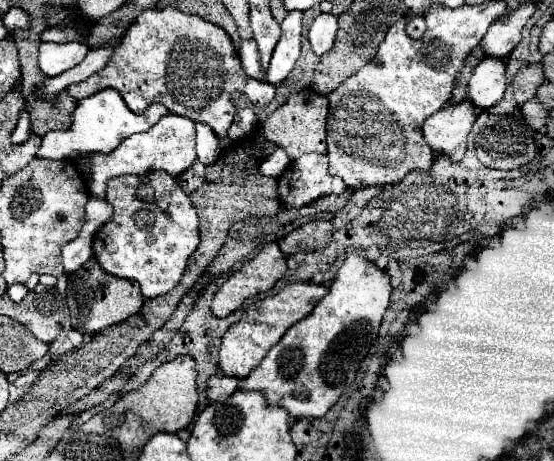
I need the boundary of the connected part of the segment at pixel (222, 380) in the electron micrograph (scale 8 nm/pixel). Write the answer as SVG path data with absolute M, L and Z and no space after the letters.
M214 374L206 384L206 398L210 402L224 402L236 388L240 386L240 380L226 376L226 374Z

